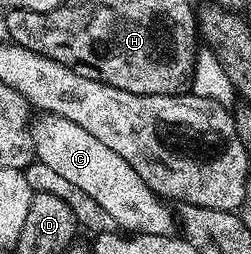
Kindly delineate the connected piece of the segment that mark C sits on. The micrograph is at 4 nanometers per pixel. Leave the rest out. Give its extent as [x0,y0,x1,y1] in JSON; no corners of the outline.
[32,113,178,235]

